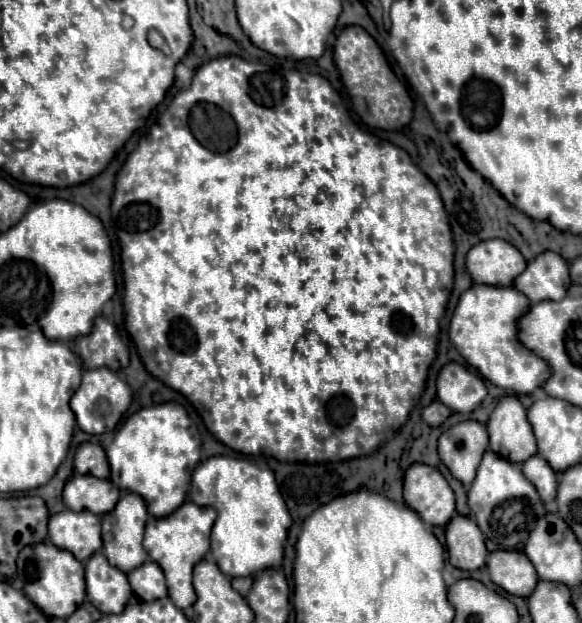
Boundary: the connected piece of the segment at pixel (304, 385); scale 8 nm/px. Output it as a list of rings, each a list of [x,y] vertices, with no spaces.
[[[217,57],[209,63],[201,65],[187,91],[179,91],[171,105],[165,109],[165,113],[159,117],[159,121],[150,128],[148,134],[150,139],[140,139],[138,145],[127,157],[125,165],[117,173],[115,193],[111,201],[111,217],[115,223],[115,231],[121,243],[121,263],[123,263],[123,277],[125,277],[125,319],[127,319],[127,331],[131,333],[133,341],[137,343],[139,355],[147,367],[147,371],[163,381],[167,387],[183,393],[201,413],[207,429],[227,447],[233,451],[245,453],[245,455],[271,455],[279,461],[307,461],[307,463],[321,463],[321,461],[345,461],[355,459],[373,453],[383,441],[393,439],[393,435],[401,429],[401,425],[407,421],[415,399],[423,393],[427,371],[433,359],[437,357],[437,335],[439,335],[439,319],[445,311],[451,287],[453,287],[453,235],[447,221],[445,207],[441,203],[437,187],[429,181],[429,177],[419,171],[419,183],[417,183],[417,167],[411,163],[411,157],[401,147],[383,141],[371,133],[359,131],[357,125],[353,125],[347,109],[341,105],[339,95],[333,91],[331,83],[323,79],[321,75],[311,73],[299,73],[289,71],[289,77],[281,73],[267,73],[267,67],[261,63],[251,63],[241,57]]]

